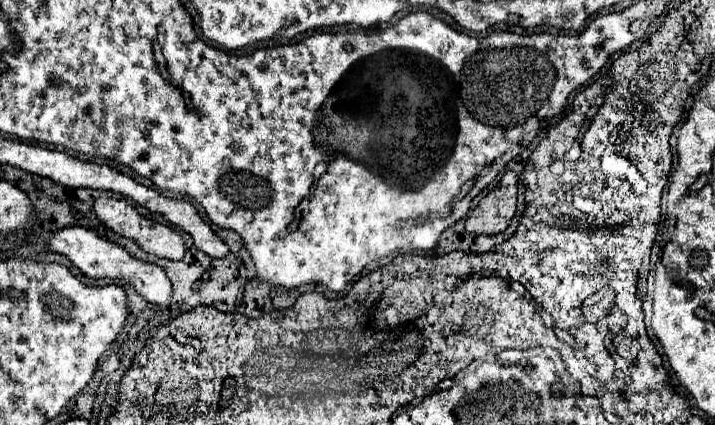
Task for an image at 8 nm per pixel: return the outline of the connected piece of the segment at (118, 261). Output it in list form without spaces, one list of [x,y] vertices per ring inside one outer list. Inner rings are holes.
[[[70,225],[70,227],[58,229],[50,237],[48,245],[50,245],[50,251],[68,257],[86,277],[92,277],[92,279],[124,279],[146,301],[156,303],[156,305],[170,305],[172,283],[166,277],[166,273],[164,273],[162,267],[158,267],[154,263],[144,263],[144,261],[134,259],[126,249],[122,249],[120,245],[114,245],[114,243],[102,239],[102,237],[98,237],[90,229],[84,229],[80,225]]]

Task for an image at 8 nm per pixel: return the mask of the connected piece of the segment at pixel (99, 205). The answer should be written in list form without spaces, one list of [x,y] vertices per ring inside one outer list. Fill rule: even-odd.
[[[112,197],[110,199],[96,199],[94,201],[94,211],[96,211],[98,219],[106,227],[110,227],[114,233],[118,233],[122,237],[128,237],[128,239],[136,241],[146,253],[150,253],[154,257],[166,257],[166,259],[182,259],[184,257],[186,247],[184,247],[182,237],[176,231],[172,231],[168,225],[142,217],[128,201],[124,201],[124,199],[112,199]]]

